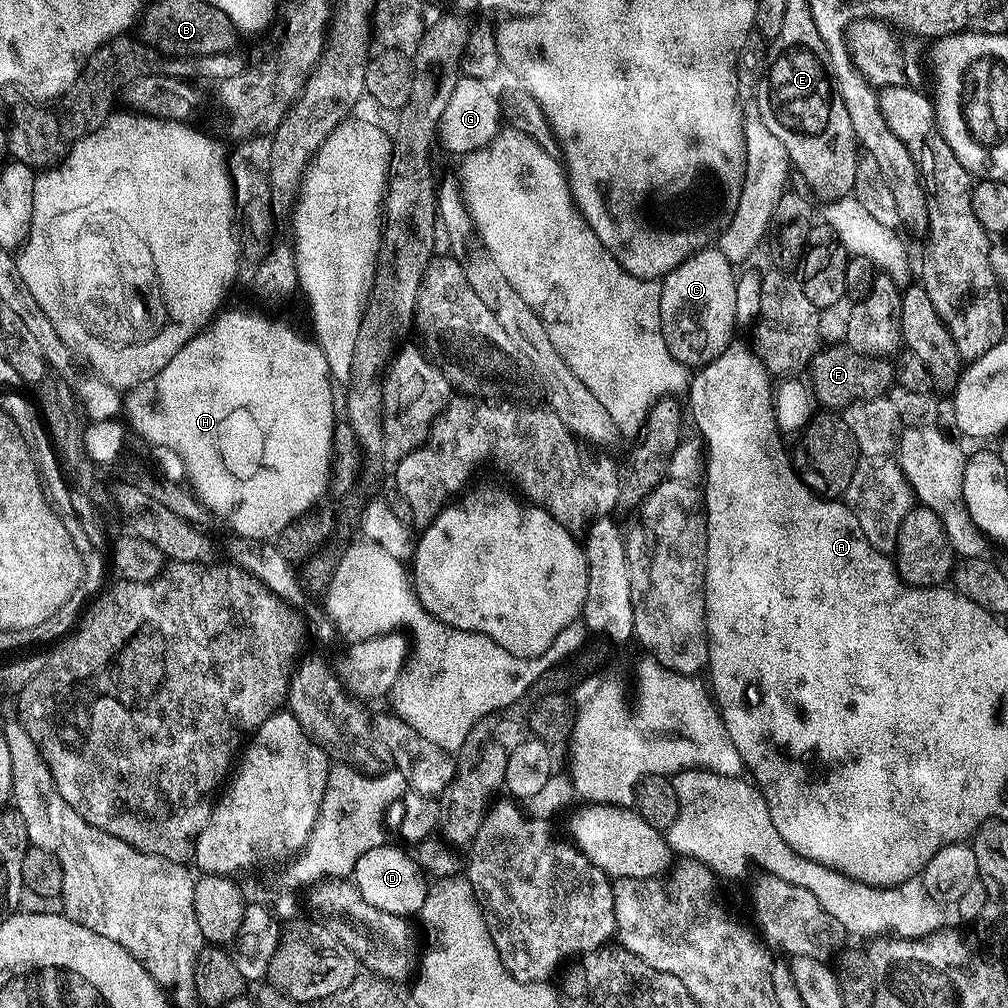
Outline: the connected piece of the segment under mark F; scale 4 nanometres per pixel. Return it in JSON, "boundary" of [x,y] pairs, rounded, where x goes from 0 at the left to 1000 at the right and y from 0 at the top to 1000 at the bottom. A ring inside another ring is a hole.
{"boundary":[[[839,341],[813,346],[802,364],[802,378],[811,400],[821,407],[835,407],[852,397],[878,392],[887,381],[887,361],[884,356],[856,353]]]}

